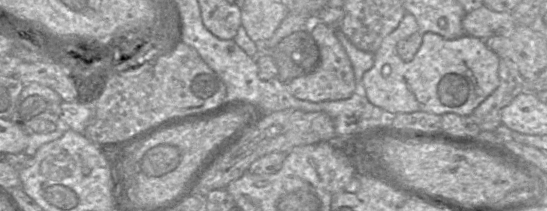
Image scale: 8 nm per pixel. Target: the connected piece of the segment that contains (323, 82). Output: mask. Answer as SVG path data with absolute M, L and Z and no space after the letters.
M314 21L307 30L319 47L321 64L314 73L294 79L288 84L288 91L300 100L315 103L350 98L357 88L357 83L351 61L337 39L335 30L320 21Z

